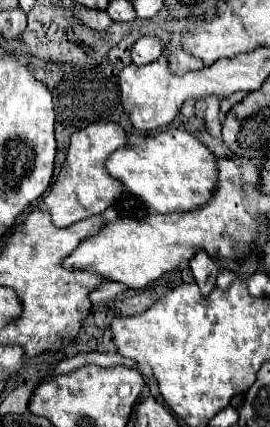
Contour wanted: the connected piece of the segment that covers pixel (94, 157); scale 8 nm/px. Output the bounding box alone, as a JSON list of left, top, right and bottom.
[43,122,127,228]

